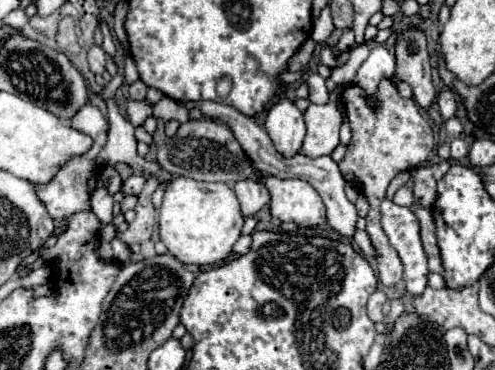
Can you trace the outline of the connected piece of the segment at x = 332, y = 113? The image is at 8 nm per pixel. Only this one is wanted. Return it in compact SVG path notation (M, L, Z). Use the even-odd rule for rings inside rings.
M336 87L330 92L328 104L310 104L304 120L306 120L306 138L302 146L302 154L306 156L328 156L332 150L340 144L338 142L338 132L342 126L342 114L338 112Z

